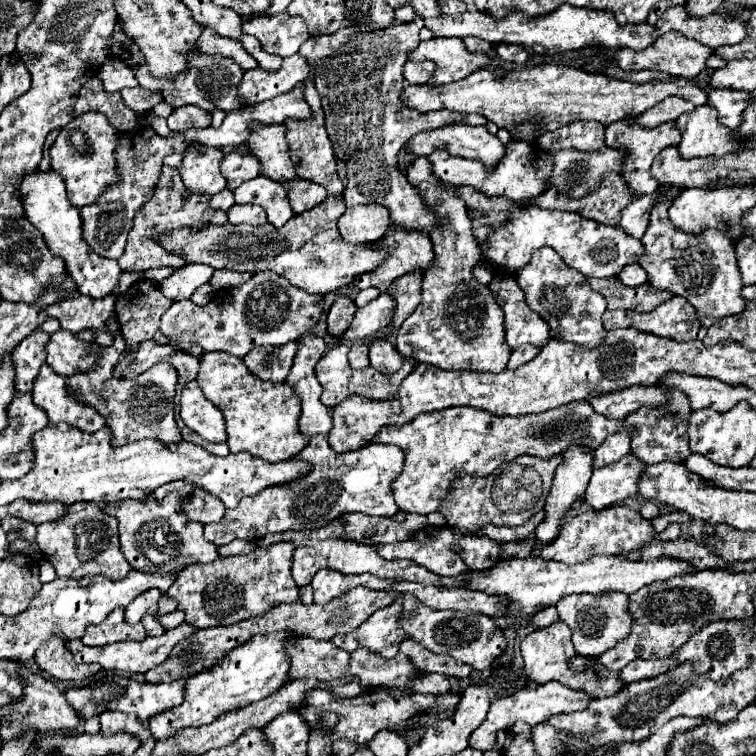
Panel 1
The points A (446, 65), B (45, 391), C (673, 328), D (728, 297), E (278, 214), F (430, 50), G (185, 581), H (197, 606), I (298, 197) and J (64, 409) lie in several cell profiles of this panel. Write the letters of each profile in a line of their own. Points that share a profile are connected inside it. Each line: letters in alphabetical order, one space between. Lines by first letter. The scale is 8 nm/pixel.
A F
B J
C
D
E
G H
I

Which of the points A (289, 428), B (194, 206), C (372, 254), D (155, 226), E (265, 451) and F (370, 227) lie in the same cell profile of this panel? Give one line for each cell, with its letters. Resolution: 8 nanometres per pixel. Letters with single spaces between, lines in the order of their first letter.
A E
B D
C
F

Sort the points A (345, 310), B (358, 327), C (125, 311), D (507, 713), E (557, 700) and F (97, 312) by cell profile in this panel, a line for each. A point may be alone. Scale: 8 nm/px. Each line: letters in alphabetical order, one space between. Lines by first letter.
A
B
C
D E
F

